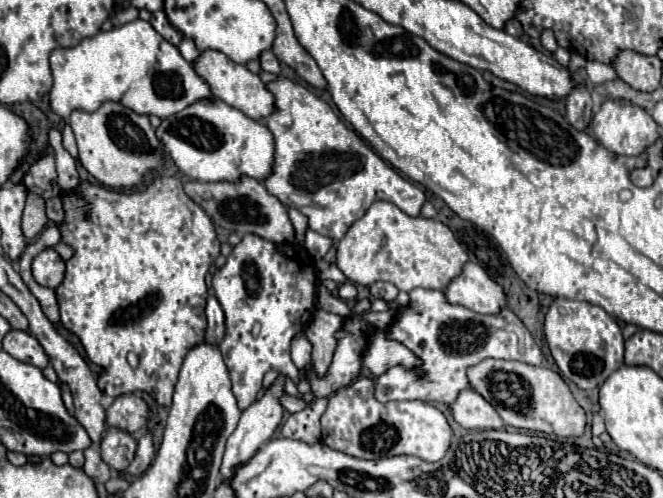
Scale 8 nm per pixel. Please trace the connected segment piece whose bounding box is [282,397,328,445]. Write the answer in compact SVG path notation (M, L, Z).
M328 397L314 399L310 407L306 407L300 413L288 415L288 419L282 425L282 435L288 439L298 439L308 445L320 441L320 415L324 413L328 405Z

